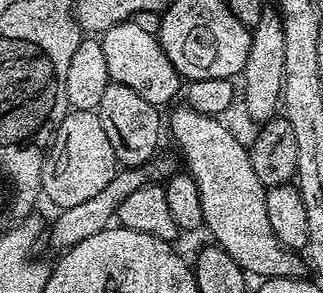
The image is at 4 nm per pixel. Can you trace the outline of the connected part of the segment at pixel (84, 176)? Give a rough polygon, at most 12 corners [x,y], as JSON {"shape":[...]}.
{"shape":[[68,110],[43,156],[55,209],[96,196],[117,160],[93,111]]}

